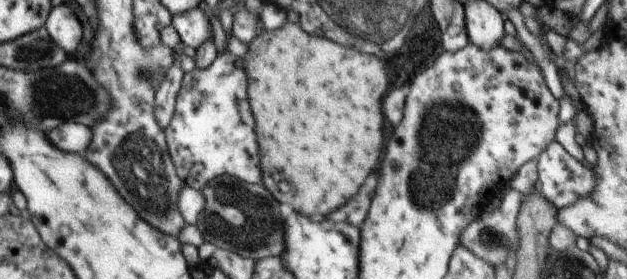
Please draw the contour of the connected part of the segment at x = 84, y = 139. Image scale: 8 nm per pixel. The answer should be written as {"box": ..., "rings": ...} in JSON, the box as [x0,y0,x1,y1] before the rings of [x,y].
{"box":[51,123,91,155],"rings":[[[63,123],[61,127],[53,129],[51,133],[51,143],[55,143],[55,147],[59,147],[61,151],[69,151],[69,153],[79,153],[85,155],[89,143],[91,143],[91,129],[79,123]]]}

